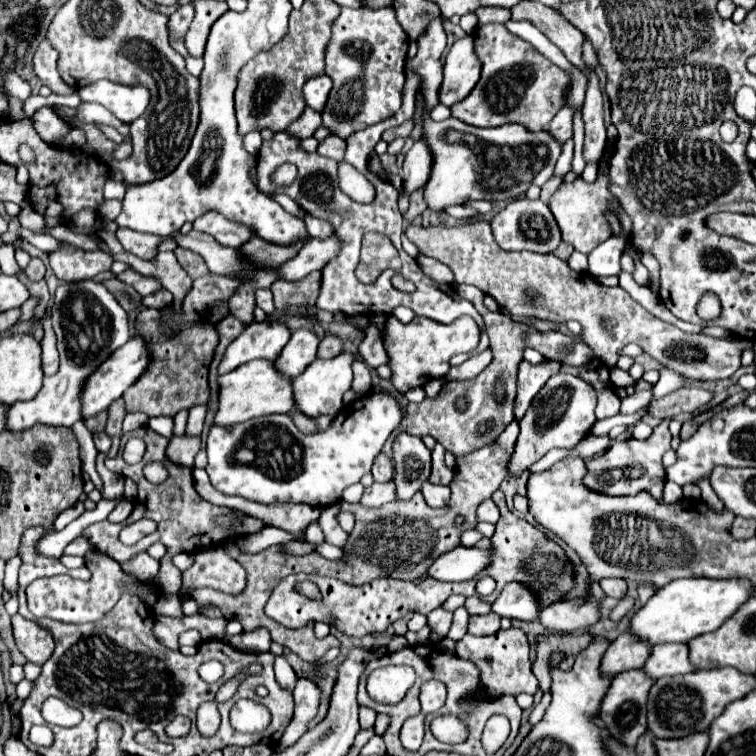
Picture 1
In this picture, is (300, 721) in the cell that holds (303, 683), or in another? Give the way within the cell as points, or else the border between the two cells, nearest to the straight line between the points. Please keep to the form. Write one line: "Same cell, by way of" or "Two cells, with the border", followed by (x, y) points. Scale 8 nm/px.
Same cell, by way of (312, 708)

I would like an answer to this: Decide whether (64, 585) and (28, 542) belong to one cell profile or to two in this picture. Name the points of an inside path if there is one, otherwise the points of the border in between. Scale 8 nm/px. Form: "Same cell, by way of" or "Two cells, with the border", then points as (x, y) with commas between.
Two cells, with the border (27, 603), (25, 591), (34, 580), (55, 575), (68, 575), (75, 579), (88, 581), (91, 578), (91, 572), (85, 565)

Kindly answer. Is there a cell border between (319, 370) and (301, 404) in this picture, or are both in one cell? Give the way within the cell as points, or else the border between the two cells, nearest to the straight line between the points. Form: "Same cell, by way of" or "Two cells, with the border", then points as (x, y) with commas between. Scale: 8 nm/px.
Same cell, by way of (321, 390)

